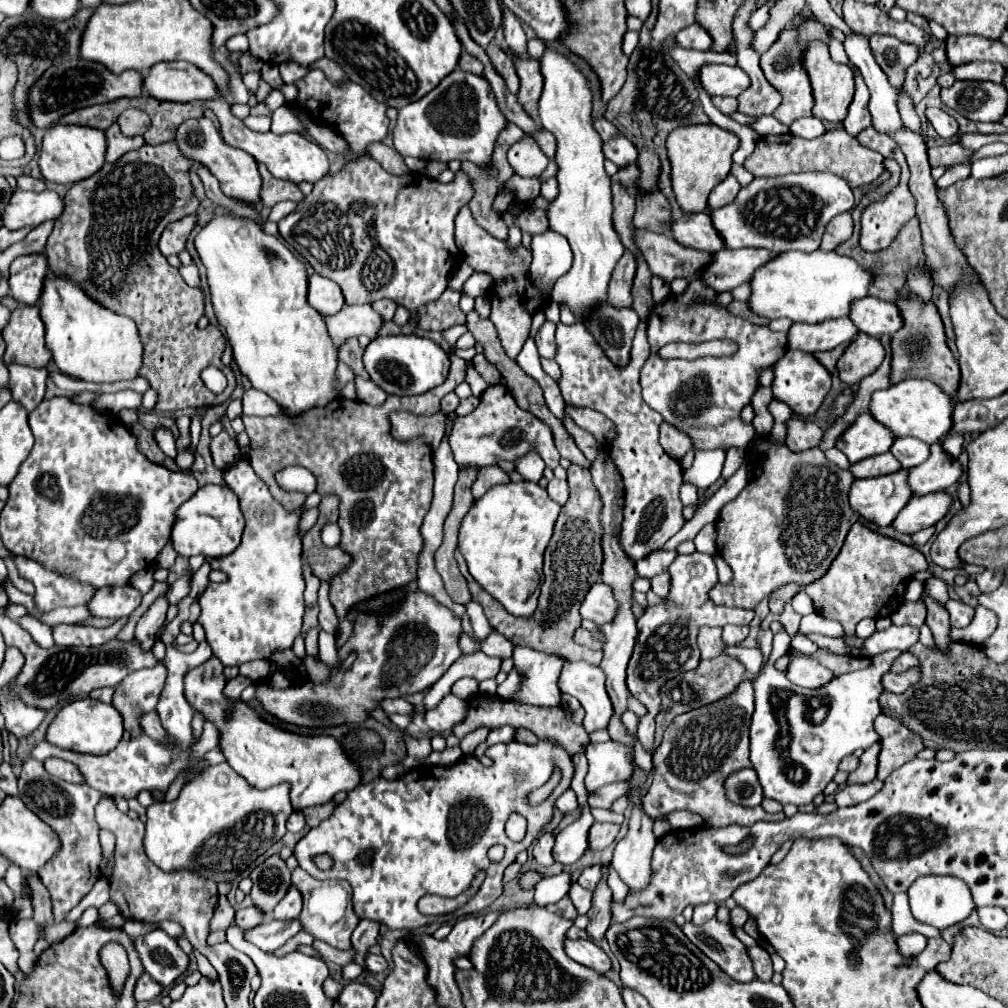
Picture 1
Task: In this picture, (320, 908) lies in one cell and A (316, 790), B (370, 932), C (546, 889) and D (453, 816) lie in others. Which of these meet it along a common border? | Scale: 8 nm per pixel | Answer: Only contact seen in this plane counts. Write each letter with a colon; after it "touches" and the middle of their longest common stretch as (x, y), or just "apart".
A: apart
B: touches (352, 932)
C: apart
D: touches (335, 879)

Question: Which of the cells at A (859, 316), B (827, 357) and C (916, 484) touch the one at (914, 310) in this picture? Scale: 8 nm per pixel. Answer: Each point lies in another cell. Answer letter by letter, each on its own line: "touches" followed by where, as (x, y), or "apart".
A: touches (901, 316)
B: apart
C: apart

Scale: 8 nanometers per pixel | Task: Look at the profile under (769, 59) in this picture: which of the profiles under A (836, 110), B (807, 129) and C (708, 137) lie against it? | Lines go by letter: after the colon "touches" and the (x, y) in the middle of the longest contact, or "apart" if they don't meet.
A: touches (807, 71)
B: touches (799, 118)
C: apart

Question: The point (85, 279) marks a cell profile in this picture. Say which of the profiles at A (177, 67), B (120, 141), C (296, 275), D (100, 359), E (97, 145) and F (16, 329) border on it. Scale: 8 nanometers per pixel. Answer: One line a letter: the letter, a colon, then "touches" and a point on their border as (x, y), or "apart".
A: touches (170, 100)
B: touches (124, 154)
C: touches (222, 332)
D: touches (109, 310)
E: touches (82, 125)
F: apart

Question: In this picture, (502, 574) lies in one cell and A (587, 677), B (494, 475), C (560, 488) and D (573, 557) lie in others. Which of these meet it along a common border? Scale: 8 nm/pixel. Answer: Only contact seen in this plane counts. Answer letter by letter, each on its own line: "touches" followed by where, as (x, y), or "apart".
A: apart
B: touches (491, 487)
C: touches (552, 498)
D: touches (487, 591)

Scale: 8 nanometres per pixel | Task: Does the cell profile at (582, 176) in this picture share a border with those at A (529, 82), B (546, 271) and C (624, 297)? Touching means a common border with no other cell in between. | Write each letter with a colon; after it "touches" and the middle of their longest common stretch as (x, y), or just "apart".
A: touches (541, 91)
B: touches (571, 252)
C: touches (611, 275)

